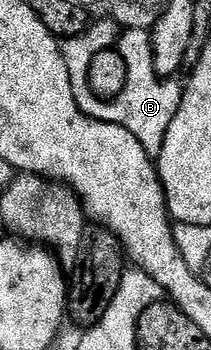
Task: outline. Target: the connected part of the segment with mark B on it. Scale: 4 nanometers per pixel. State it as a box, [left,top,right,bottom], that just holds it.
[60,18,182,158]

